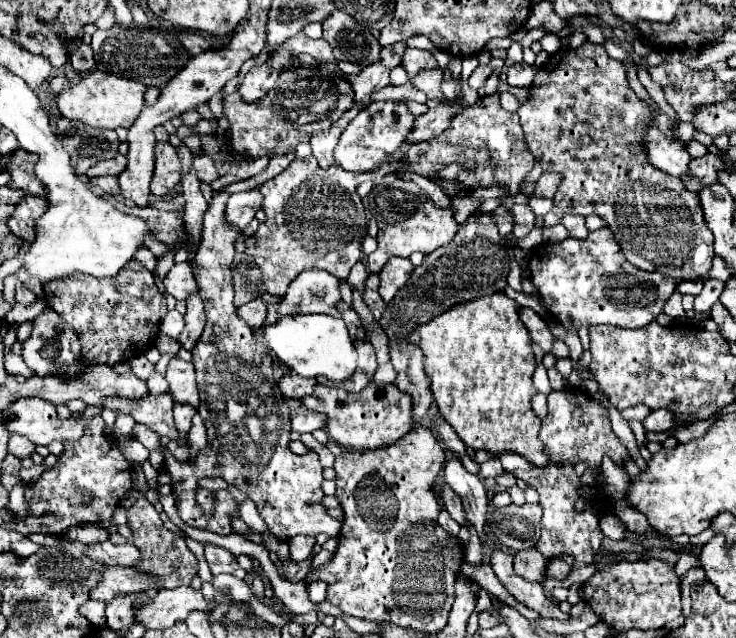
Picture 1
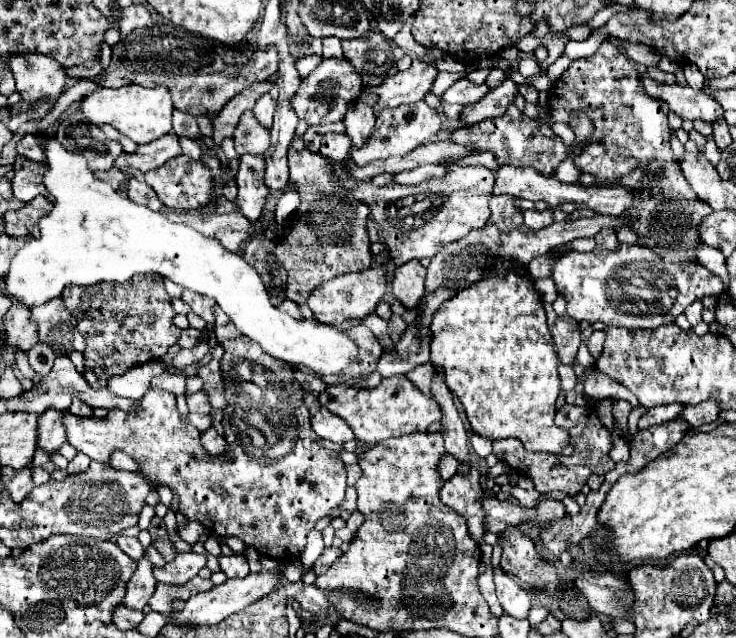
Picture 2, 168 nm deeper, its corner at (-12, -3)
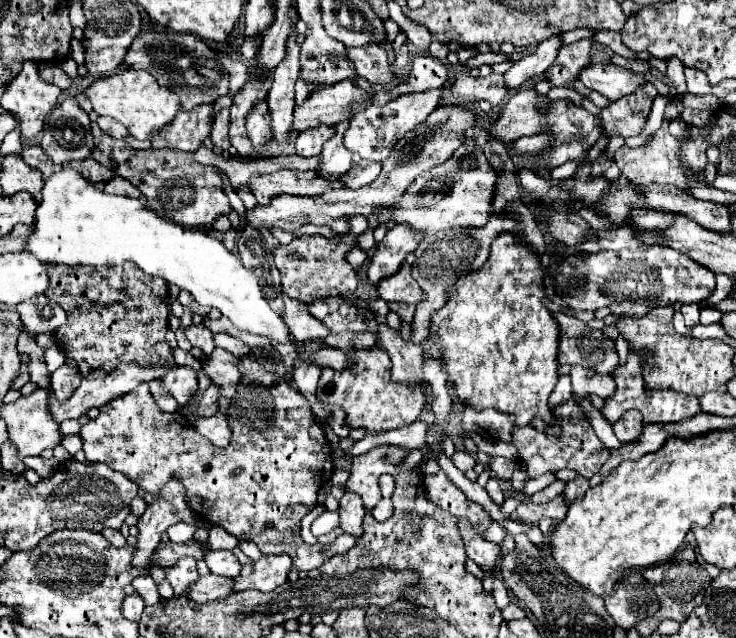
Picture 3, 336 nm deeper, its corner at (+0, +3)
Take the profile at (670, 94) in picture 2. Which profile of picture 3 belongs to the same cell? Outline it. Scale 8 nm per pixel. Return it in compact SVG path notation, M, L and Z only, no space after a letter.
M592 64L580 74L580 82L608 100L618 100L644 86L646 78L616 64Z

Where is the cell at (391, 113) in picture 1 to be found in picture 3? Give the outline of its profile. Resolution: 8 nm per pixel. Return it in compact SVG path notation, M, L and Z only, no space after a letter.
M426 90L426 92L412 92L392 98L384 106L368 106L364 112L356 112L350 120L350 128L344 134L344 146L358 154L360 158L370 160L386 160L398 140L406 136L406 132L414 130L418 124L422 124L438 106L442 100L440 90Z

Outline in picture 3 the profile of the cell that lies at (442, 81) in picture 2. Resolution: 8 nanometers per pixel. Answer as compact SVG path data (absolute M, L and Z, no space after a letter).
M489 52L485 54L478 54L476 58L470 58L470 60L468 60L468 62L464 62L462 66L464 66L464 68L474 68L474 66L478 68L478 66L482 66L482 64L493 65L508 60L509 58L506 55L504 55L502 52L499 53Z

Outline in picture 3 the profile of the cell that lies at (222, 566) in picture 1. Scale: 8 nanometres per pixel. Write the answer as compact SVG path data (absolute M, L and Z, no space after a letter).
M212 550L208 556L204 556L204 562L208 564L212 574L234 578L240 574L240 562L230 550Z

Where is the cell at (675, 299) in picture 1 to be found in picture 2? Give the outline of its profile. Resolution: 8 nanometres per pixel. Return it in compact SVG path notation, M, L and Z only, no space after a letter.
M694 302L692 306L688 306L688 310L684 312L686 314L686 318L688 318L688 322L692 324L692 326L696 326L700 320L702 320L702 302Z

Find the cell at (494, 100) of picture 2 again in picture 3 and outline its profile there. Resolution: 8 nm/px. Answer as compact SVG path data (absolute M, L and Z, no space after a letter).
M552 36L544 40L534 54L524 56L522 60L514 62L512 68L504 74L504 86L508 88L508 92L514 92L520 84L542 76L546 68L554 62L558 48L560 48L560 36Z

